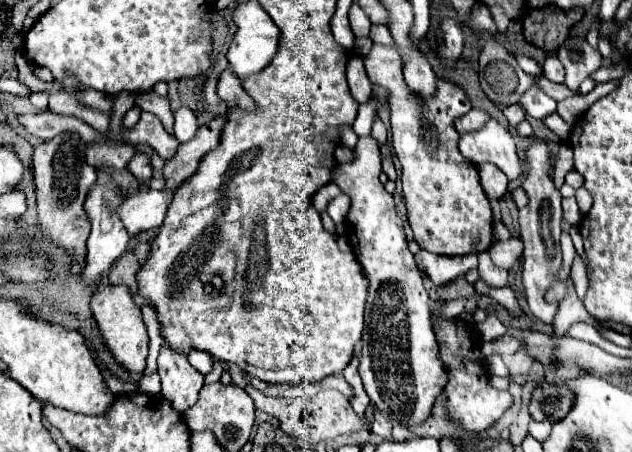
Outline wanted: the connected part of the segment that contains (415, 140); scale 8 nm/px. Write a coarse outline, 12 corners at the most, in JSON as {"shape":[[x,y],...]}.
{"shape":[[373,45],[389,89],[409,225],[439,255],[487,251],[491,207],[459,157],[459,85],[407,89],[399,53]]}

